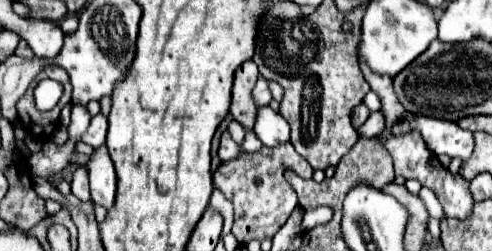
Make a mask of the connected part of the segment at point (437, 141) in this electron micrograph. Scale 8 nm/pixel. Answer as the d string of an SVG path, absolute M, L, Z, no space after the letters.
M416 116L396 124L394 134L406 132L410 128L418 128L428 148L438 156L448 154L450 158L460 158L462 162L466 162L472 156L474 134L470 130L458 128L458 124L450 124L448 120L430 120L426 116Z

